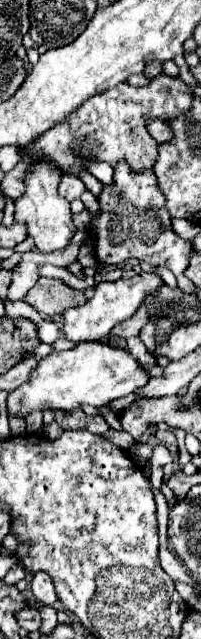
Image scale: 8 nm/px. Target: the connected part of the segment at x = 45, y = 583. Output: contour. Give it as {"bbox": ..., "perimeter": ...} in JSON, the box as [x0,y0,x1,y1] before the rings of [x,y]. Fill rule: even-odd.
{"bbox":[29,572,57,604],"perimeter":[[[35,572],[31,584],[29,584],[33,596],[43,604],[49,604],[51,602],[57,602],[57,594],[55,594],[55,586],[53,586],[53,580],[45,574],[45,572]]]}

